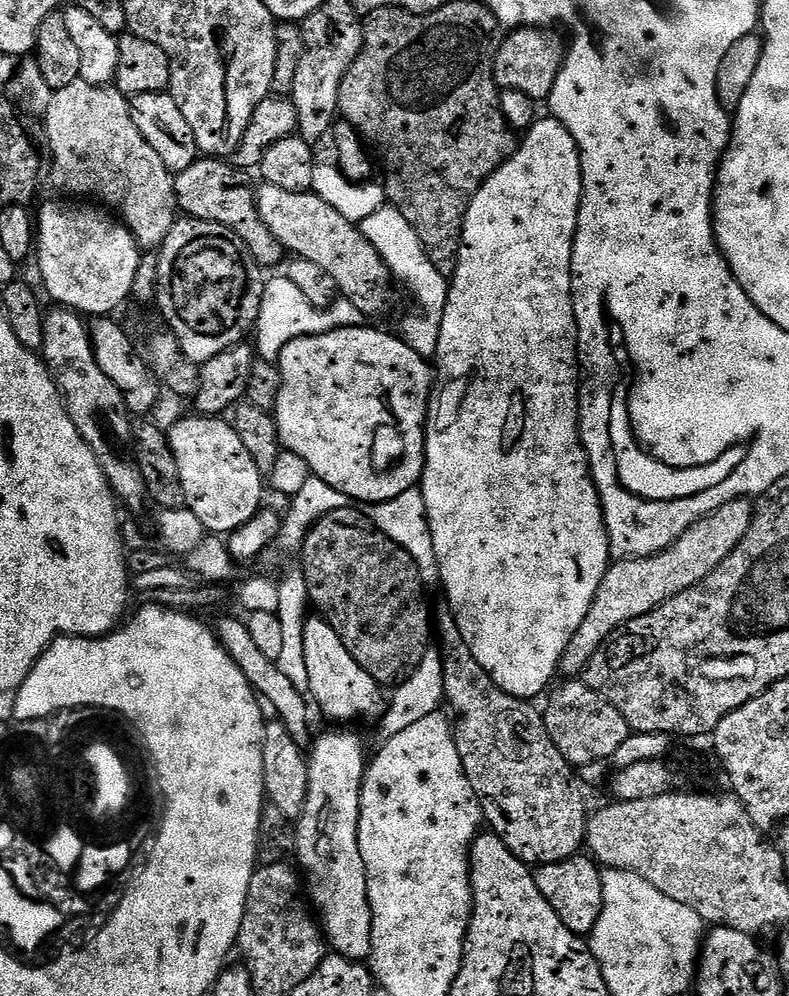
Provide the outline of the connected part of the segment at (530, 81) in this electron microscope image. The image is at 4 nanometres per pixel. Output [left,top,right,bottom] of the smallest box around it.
[496,26,566,101]

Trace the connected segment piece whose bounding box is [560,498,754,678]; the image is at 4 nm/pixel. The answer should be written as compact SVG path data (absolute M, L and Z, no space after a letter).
M751 499L726 502L726 506L718 506L718 510L694 522L694 526L690 526L690 530L686 530L686 534L678 538L678 542L666 546L666 550L653 556L617 559L602 578L602 586L598 588L598 594L594 596L586 618L582 618L582 626L578 626L570 646L566 646L564 657L560 660L562 672L565 672L568 678L579 677L576 675L584 667L587 669L591 665L593 656L601 655L608 641L631 620L642 614L650 614L650 610L690 590L690 586L702 582L702 578L722 566L722 562L730 558L738 542L746 538L746 530L750 530L752 525L753 511L754 504Z

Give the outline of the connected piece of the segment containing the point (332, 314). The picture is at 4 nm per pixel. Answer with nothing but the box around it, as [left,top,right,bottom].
[254,282,366,361]

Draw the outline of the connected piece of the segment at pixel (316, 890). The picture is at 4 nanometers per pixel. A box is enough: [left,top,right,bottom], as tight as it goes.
[295,730,372,962]

